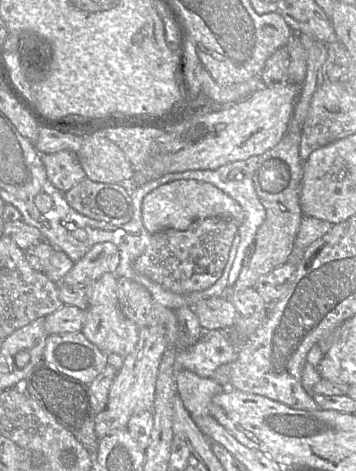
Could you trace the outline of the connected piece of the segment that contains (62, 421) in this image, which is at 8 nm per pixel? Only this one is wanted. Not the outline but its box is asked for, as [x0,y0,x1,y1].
[22,360,99,455]

